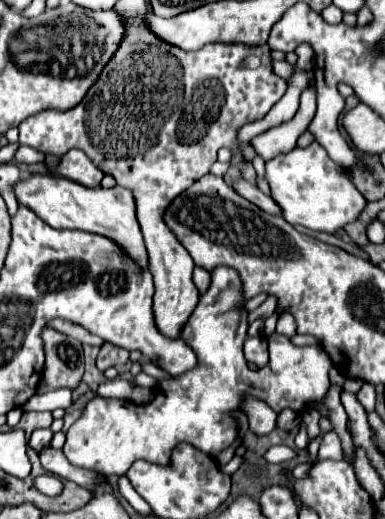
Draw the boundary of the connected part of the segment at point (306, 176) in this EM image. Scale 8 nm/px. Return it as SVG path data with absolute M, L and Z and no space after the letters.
M318 141L266 161L266 181L270 185L272 199L282 209L282 217L290 225L302 225L312 231L336 233L346 223L354 221L366 205L366 199L344 175L344 169L332 163L326 149Z

